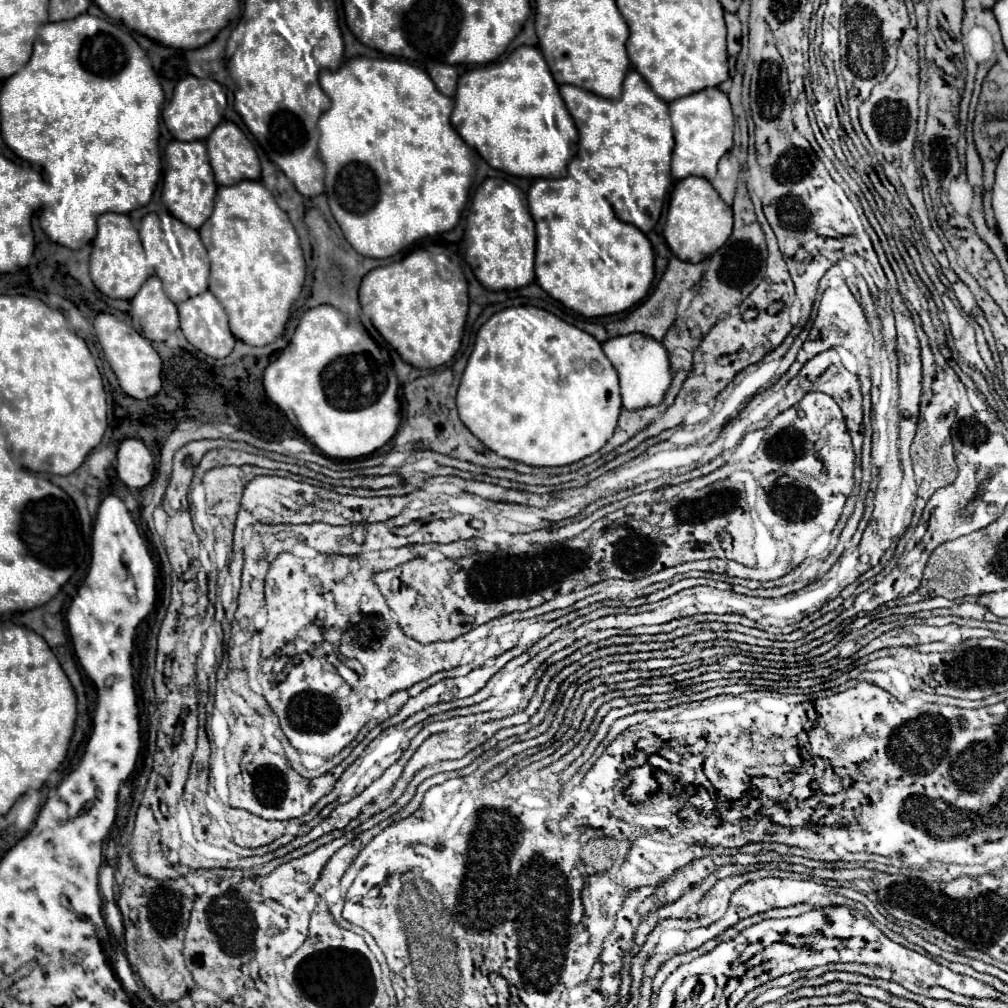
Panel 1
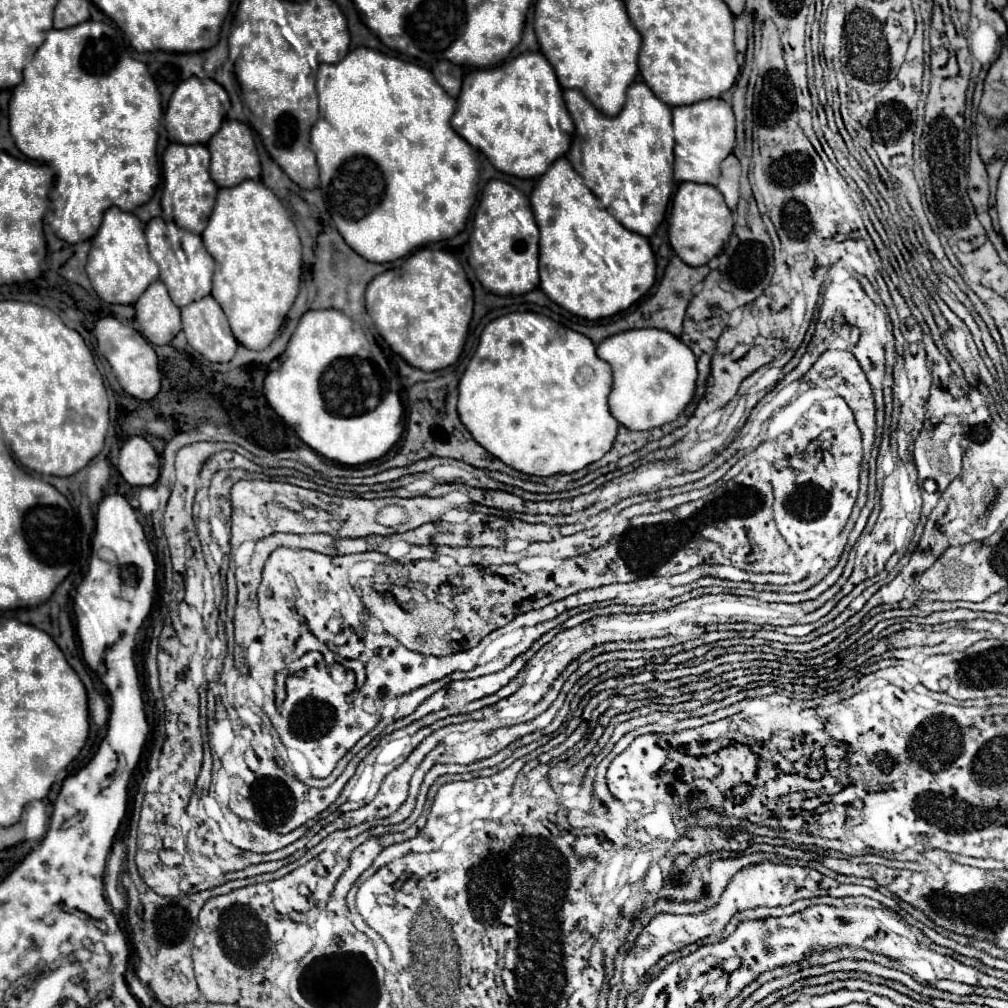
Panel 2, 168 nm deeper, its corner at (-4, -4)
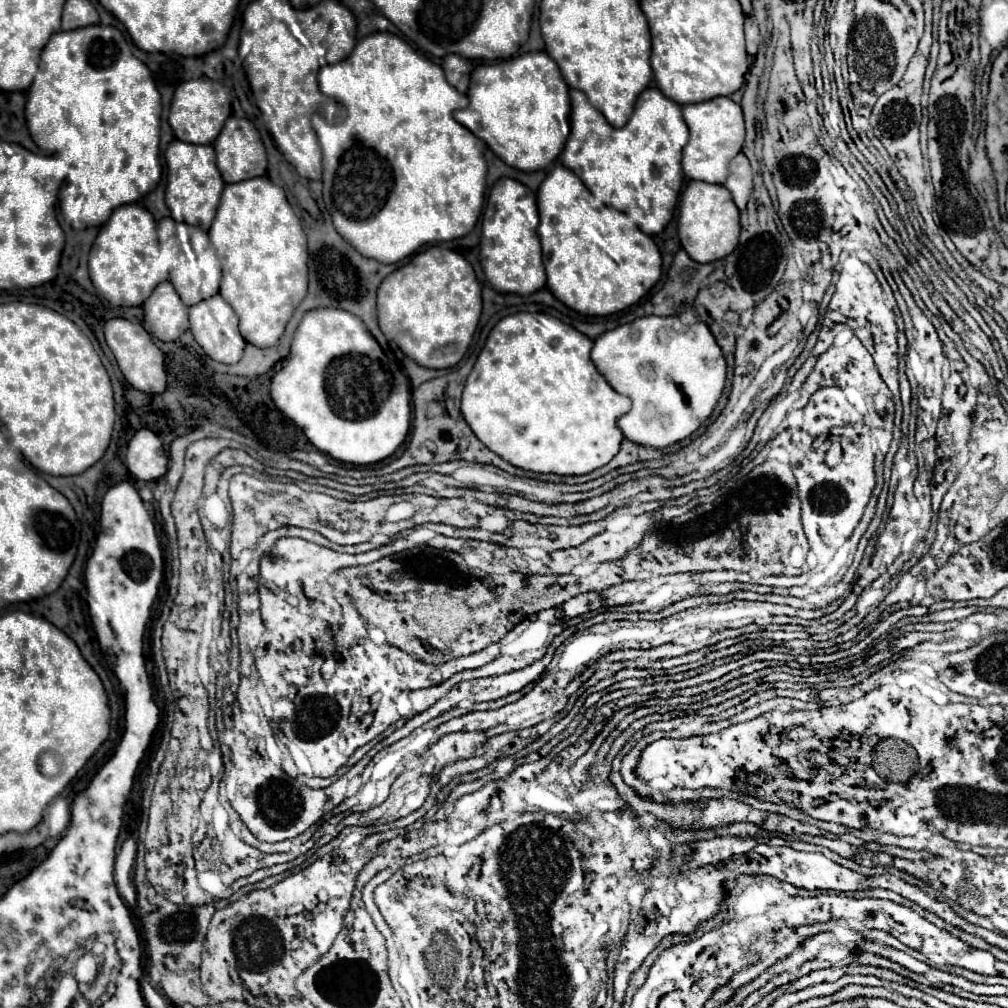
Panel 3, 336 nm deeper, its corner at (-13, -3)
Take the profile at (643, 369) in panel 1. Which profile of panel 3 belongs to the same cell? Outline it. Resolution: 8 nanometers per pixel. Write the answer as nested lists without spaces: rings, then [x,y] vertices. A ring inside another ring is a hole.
[[[647,316],[609,330],[595,340],[591,358],[597,370],[611,384],[611,388],[631,398],[631,410],[623,418],[619,418],[617,426],[627,440],[643,446],[665,448],[691,436],[713,412],[725,386],[725,360],[709,328],[703,322],[685,326],[677,316]]]

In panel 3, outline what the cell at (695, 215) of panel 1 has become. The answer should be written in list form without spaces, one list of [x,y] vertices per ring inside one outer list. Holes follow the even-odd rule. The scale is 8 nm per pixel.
[[[689,182],[681,194],[677,232],[682,249],[697,262],[715,262],[729,256],[739,240],[739,212],[733,204],[731,192],[719,184]]]

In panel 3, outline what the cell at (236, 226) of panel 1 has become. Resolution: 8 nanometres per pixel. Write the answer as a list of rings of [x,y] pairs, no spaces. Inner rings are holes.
[[[253,178],[237,184],[227,184],[217,208],[217,216],[209,228],[211,244],[217,256],[223,260],[223,280],[221,296],[231,304],[239,316],[241,336],[257,346],[269,348],[279,342],[285,332],[289,318],[301,304],[307,292],[307,238],[301,228],[301,220],[295,216],[291,204],[285,198],[281,186],[273,184],[269,178]]]

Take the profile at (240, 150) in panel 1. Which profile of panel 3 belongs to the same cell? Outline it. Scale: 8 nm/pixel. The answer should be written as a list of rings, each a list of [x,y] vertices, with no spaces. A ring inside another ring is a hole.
[[[237,116],[227,118],[227,122],[225,122],[221,134],[217,136],[217,140],[213,142],[213,146],[217,152],[217,168],[225,182],[241,182],[241,180],[249,180],[249,178],[267,174],[265,146],[261,142],[257,128],[247,118],[237,118]]]

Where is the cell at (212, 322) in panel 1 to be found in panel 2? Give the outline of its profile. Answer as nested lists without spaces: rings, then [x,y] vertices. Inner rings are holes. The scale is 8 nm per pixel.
[[[204,297],[182,307],[182,325],[188,343],[208,361],[226,363],[234,357],[238,341],[234,339],[228,319],[214,297]]]

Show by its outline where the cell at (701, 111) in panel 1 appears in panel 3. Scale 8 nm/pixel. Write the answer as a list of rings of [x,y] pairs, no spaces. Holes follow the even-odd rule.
[[[713,98],[701,104],[683,106],[683,118],[689,126],[689,142],[683,148],[683,172],[687,180],[703,180],[709,184],[725,184],[727,166],[741,152],[745,126],[741,106],[731,98]]]

